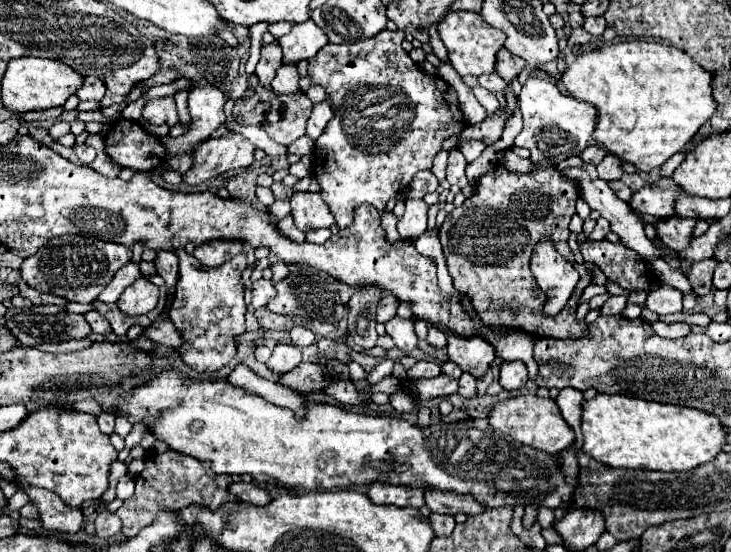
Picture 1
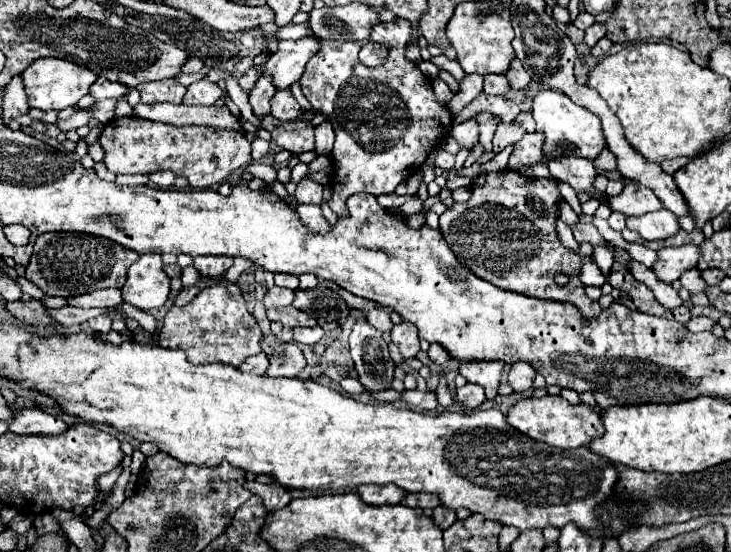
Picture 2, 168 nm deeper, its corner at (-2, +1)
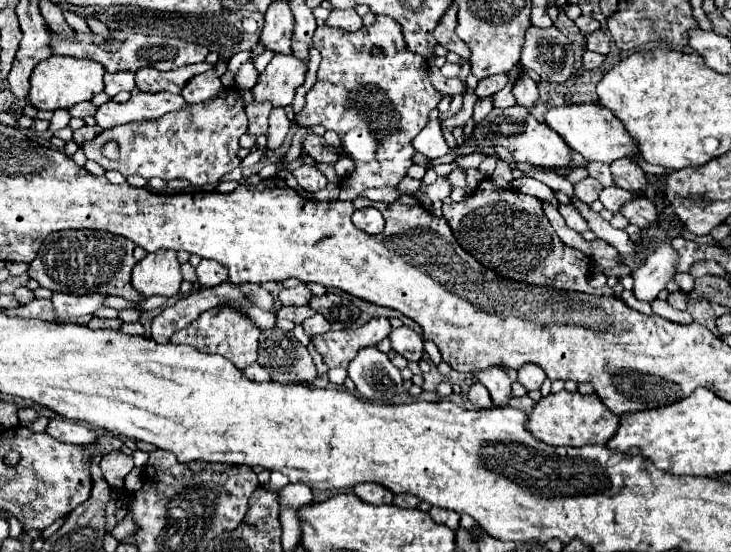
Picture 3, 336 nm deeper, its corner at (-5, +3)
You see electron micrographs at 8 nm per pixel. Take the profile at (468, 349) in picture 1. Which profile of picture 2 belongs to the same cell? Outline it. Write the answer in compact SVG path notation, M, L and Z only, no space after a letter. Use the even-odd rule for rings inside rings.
M460 363L460 375L476 385L482 385L486 389L486 397L494 399L498 395L502 367L504 363Z

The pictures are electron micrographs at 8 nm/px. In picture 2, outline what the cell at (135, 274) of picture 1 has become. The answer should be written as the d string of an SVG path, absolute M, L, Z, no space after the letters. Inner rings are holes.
M100 289L100 291L86 293L86 295L70 297L70 299L66 299L66 303L72 307L82 307L82 309L118 307L122 303L122 293L120 293L120 289Z

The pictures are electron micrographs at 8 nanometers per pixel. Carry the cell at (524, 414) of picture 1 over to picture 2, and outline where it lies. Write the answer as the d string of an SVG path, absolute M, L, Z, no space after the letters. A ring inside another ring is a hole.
M546 395L542 399L522 399L518 401L510 411L508 411L508 423L512 427L516 427L520 433L548 443L552 447L560 447L560 449L572 449L572 447L580 447L580 445L588 445L592 439L598 439L604 435L604 425L600 419L600 409L598 407L590 407L586 403L578 403L578 405L570 405L564 397L556 395Z

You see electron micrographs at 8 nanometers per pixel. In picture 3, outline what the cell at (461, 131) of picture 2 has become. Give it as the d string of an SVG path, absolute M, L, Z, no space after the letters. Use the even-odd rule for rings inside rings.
M487 97L487 99L479 99L475 103L475 113L473 113L473 121L477 125L477 121L483 121L487 117L487 113L493 109L493 99Z

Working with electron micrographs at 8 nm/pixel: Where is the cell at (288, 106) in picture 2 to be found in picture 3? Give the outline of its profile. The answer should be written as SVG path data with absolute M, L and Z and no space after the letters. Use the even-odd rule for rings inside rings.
M273 109L269 115L269 131L267 131L267 149L277 149L285 135L289 133L289 125L291 121L287 119L285 109Z

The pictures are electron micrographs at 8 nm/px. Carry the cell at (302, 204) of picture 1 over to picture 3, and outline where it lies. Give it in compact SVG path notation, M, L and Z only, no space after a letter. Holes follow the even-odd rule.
M301 165L293 171L297 183L307 191L307 193L317 193L327 185L325 175L315 167L315 165Z

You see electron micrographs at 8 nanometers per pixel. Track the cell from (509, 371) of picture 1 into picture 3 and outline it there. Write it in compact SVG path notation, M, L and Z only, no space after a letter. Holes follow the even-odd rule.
M523 365L523 369L519 369L519 383L527 389L527 391L535 391L541 387L541 383L545 381L545 373L543 369L539 369L537 365Z

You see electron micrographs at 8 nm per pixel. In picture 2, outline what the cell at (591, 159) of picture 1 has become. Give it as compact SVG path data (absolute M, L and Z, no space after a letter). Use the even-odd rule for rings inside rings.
M604 149L600 153L600 159L594 161L594 167L600 171L616 171L616 157L608 149Z

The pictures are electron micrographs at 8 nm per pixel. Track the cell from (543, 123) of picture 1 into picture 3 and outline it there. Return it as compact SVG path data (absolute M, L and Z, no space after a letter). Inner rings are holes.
M559 105L551 107L545 115L545 123L555 129L563 141L577 153L581 153L587 161L603 161L611 163L621 157L629 157L637 151L635 139L627 133L627 129L613 117L607 107L599 105Z

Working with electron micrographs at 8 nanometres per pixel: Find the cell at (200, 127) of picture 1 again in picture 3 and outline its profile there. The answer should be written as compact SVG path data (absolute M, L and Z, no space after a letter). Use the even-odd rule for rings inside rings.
M207 71L201 75L195 75L181 91L187 103L197 105L197 103L207 103L215 99L223 91L223 83L215 71Z

